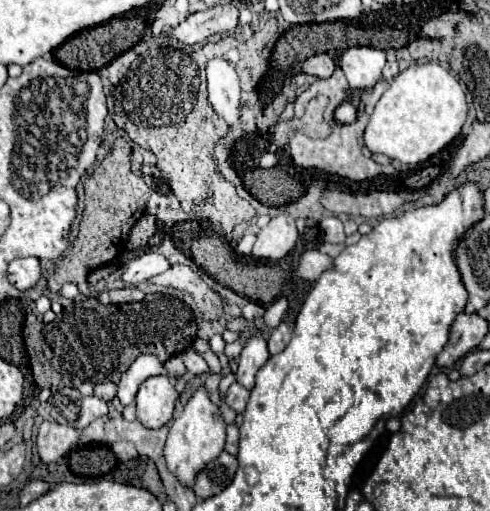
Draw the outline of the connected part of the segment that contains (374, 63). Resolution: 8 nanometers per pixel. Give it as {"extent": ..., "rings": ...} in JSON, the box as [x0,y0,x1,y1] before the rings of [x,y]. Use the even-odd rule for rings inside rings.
{"extent":[340,46,386,92],"rings":[[[354,46],[344,50],[340,56],[340,68],[352,92],[370,90],[382,78],[384,64],[386,64],[384,50],[370,46]]]}

